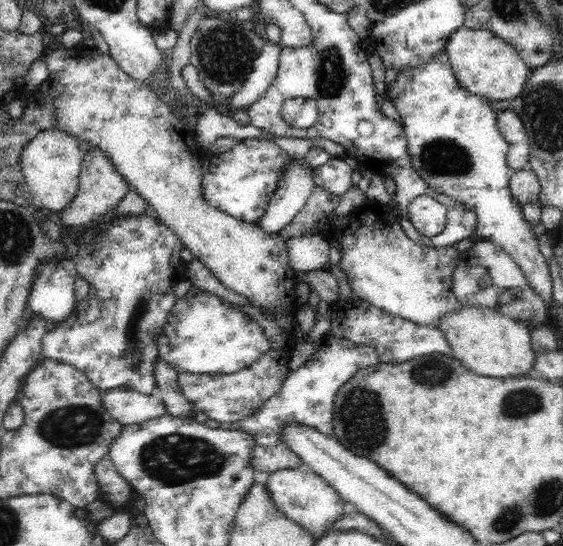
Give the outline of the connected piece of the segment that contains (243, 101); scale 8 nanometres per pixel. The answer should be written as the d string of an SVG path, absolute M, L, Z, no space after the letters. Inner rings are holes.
M266 41L241 89L231 96L231 101L226 103L225 107L221 106L224 112L230 114L239 108L247 109L248 106L265 95L276 78L281 48L279 43Z

